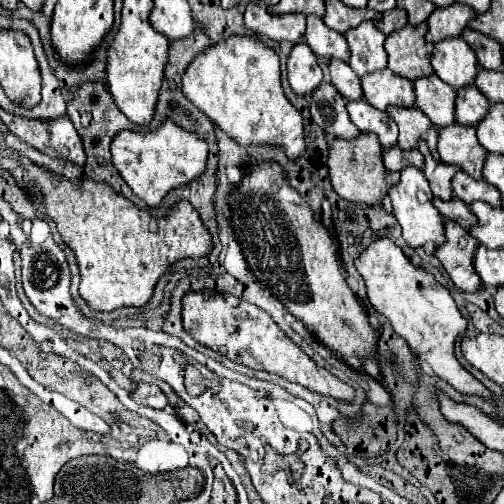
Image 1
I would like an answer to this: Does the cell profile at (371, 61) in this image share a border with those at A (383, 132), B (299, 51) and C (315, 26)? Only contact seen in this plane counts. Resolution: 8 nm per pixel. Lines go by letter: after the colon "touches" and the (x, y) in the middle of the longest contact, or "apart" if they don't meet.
A: apart
B: apart
C: touches (348, 46)

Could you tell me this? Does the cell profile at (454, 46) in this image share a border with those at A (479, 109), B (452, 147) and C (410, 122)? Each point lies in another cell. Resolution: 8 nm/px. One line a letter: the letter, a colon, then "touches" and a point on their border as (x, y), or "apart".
A: touches (465, 85)
B: apart
C: apart

